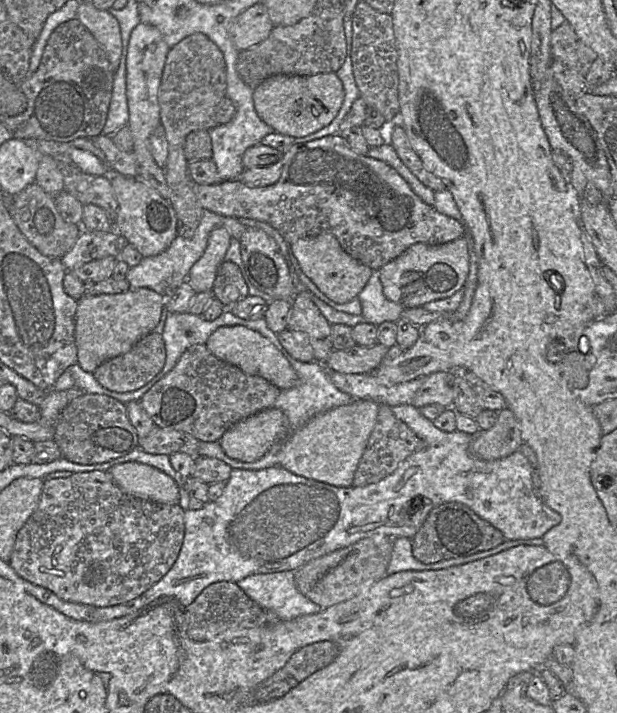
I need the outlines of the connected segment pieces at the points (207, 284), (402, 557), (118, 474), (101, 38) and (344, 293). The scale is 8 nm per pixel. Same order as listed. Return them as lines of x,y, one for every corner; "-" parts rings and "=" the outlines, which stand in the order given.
224,226
213,229
209,234
204,253
191,267
187,277
196,293
212,291
218,268
225,260
231,238
=
398,537
394,539
393,551
388,564
386,575
395,574
402,571
425,571
425,570
442,570
453,566
460,566
476,560
480,560
501,551
520,546
544,546
543,538
505,540
499,546
490,550
478,552
468,557
443,560
437,563
424,564
418,561
412,554
412,541
409,538
=
131,461
115,465
108,471
128,494
165,504
179,504
177,483
155,467
=
82,1
77,9
78,19
105,51
113,72
120,65
122,39
117,19
109,11
95,8
91,1
=
331,233
300,238
290,247
304,274
321,292
336,303
347,303
356,298
374,272
372,268
348,254

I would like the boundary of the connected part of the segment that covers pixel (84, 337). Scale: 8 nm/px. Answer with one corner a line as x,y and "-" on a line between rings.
149,288
129,289
118,294
84,295
76,310
76,363
92,373
103,362
128,352
141,338
154,331
164,301
163,295

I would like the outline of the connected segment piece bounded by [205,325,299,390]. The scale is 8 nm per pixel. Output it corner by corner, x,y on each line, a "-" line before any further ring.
242,325
220,326
207,339
206,347
218,359
240,368
244,373
260,376
280,390
299,384
299,377
288,361
266,337

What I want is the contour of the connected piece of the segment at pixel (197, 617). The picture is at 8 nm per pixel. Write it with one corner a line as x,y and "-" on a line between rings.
220,581
207,586
185,611
185,631
195,641
211,639
233,628
267,624
267,612
251,600
235,582

